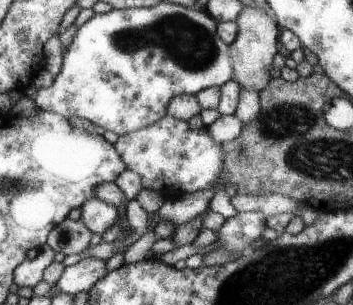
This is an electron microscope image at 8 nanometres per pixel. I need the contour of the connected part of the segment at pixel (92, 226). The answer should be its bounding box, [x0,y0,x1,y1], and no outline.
[79,197,119,235]

